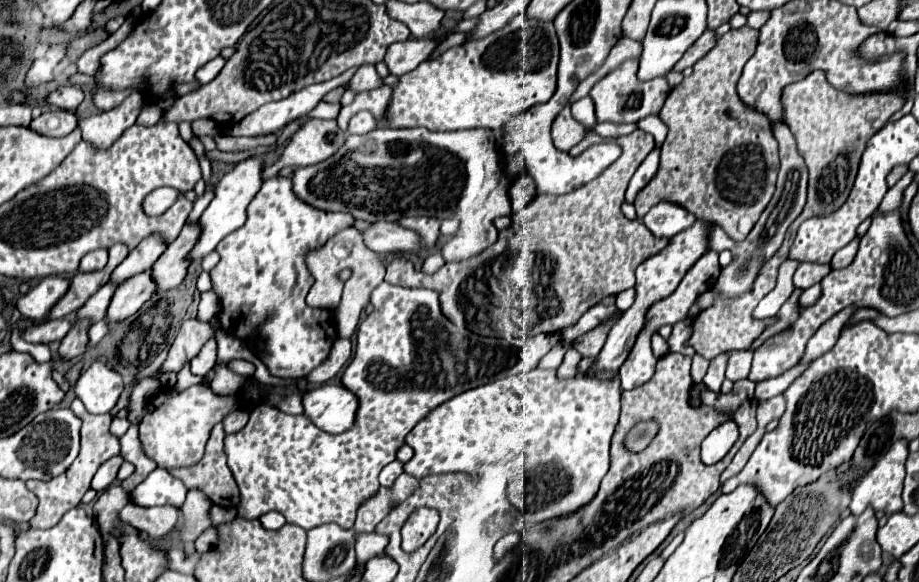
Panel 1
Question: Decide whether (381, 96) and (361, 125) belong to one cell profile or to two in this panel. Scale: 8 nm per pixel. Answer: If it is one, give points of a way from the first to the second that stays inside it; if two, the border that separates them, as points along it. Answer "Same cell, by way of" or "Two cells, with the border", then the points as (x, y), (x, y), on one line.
Two cells, with the border (347, 131), (350, 119), (355, 114), (358, 114), (362, 111), (369, 111), (370, 113), (373, 113), (373, 116), (375, 116), (375, 118), (378, 121)

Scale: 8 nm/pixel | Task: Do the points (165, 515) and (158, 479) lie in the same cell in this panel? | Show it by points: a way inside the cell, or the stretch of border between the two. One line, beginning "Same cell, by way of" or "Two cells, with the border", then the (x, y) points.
Two cells, with the border (130, 501), (142, 507), (175, 505), (178, 508)

